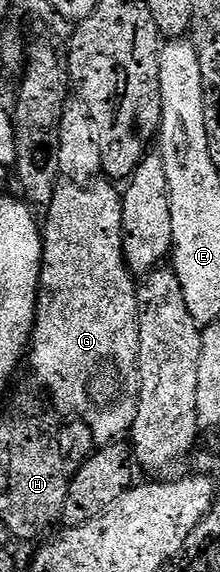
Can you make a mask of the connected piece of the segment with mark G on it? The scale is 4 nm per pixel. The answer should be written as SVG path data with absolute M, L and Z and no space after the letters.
M99 181L94 184L95 191L87 185L59 185L55 188L55 195L51 198L47 211L47 223L42 224L43 236L43 267L39 270L37 291L39 300L35 303L35 321L31 342L27 353L27 363L38 383L45 387L49 393L54 409L65 419L76 419L84 422L92 431L95 445L99 447L110 446L117 440L124 438L131 430L133 421L137 417L137 405L139 404L139 297L137 283L133 278L127 262L123 256L123 200L120 188L107 181Z

